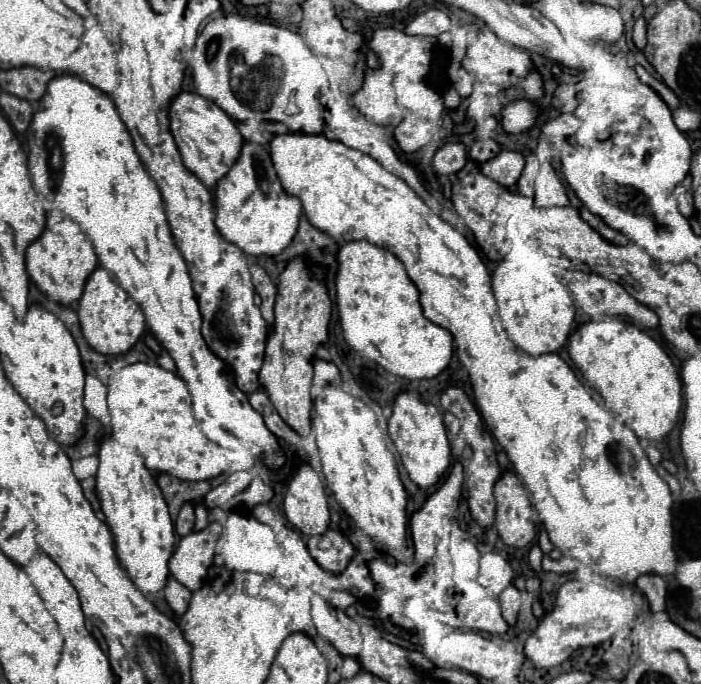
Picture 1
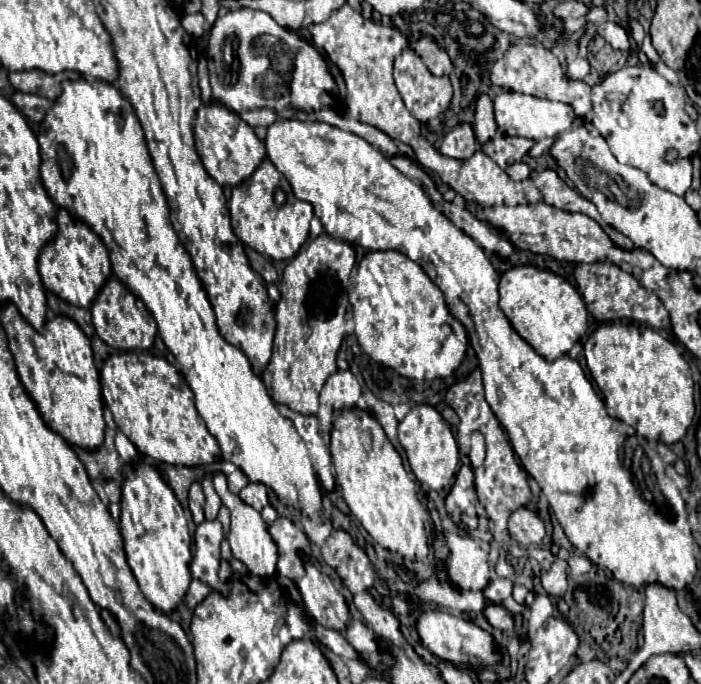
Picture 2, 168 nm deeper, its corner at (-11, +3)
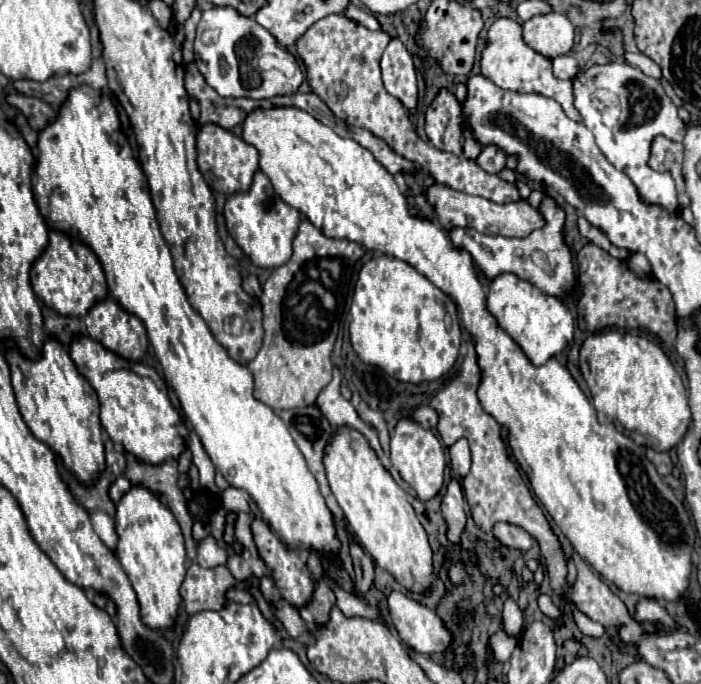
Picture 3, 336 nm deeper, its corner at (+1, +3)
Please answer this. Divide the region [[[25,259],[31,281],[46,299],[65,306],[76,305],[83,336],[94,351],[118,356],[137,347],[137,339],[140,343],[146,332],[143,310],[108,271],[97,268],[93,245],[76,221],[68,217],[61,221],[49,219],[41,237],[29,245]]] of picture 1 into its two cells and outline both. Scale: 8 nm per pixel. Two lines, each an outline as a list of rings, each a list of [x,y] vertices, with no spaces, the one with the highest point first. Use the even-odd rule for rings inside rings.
[[[63,217],[61,221],[49,219],[49,225],[45,227],[41,237],[29,245],[25,259],[27,273],[39,287],[38,291],[46,299],[65,306],[77,305],[87,279],[98,269],[97,254],[93,251],[91,241],[81,232],[79,224],[68,217]]]
[[[98,267],[87,279],[76,310],[83,336],[87,340],[87,344],[97,353],[107,356],[125,354],[130,349],[137,347],[138,344],[135,344],[137,339],[140,343],[145,335],[146,321],[143,310],[102,267]]]

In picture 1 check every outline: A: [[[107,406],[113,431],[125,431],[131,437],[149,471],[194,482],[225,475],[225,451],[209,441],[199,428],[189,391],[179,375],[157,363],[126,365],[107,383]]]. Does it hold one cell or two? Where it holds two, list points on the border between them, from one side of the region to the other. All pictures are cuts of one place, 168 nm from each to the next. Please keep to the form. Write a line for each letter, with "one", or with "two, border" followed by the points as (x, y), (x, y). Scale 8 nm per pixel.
A: one

